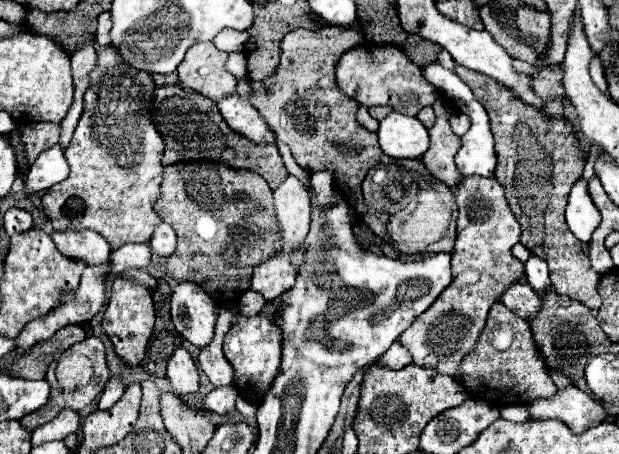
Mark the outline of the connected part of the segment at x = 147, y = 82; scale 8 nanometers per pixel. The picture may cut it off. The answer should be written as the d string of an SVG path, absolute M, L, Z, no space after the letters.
M107 46L99 50L99 64L91 72L91 86L85 92L85 108L81 120L75 128L73 140L67 146L67 162L71 164L71 174L63 182L51 186L43 196L43 212L53 224L57 232L81 232L81 230L95 230L99 232L109 244L111 250L121 248L123 244L131 242L149 242L155 226L161 218L153 210L153 200L159 194L161 184L161 156L165 142L157 128L151 122L151 96L155 84L147 72L139 72L123 64L115 48Z

